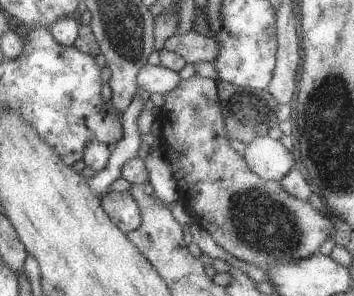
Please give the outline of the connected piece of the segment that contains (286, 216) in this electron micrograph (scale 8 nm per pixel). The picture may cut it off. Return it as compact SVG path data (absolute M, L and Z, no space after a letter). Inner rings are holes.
M195 73L191 78L181 80L179 86L164 97L166 101L157 120L161 131L165 132L165 142L171 148L169 160L173 164L175 179L180 191L188 197L191 212L195 214L199 227L209 234L213 242L237 260L263 271L316 253L319 246L332 234L333 227L329 218L317 212L307 200L291 196L287 190L283 190L279 181L262 180L247 168L242 156L227 143L216 81Z

